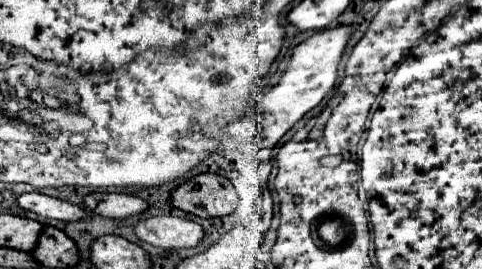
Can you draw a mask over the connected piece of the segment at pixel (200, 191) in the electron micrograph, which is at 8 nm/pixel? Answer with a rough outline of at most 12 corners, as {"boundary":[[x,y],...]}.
{"boundary":[[201,173],[173,193],[197,217],[223,217],[239,197],[229,179]]}

